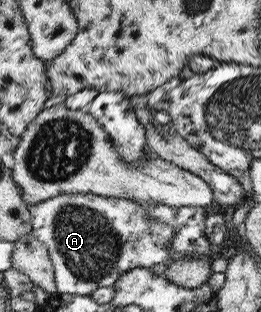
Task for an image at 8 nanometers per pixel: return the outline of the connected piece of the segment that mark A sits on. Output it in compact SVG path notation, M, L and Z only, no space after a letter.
M90 193L62 194L27 207L30 228L37 243L45 246L53 268L56 292L77 296L90 296L98 288L112 287L116 279L127 270L150 268L170 258L172 228L152 222L146 211L128 199L100 197Z

